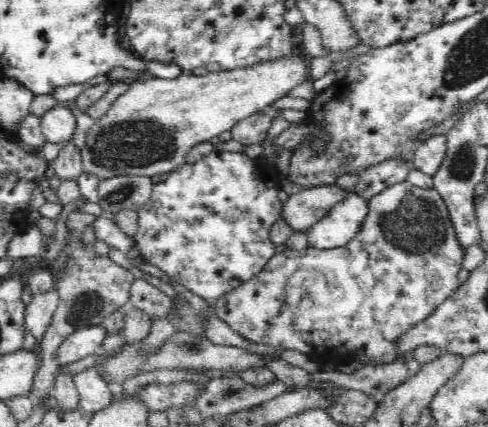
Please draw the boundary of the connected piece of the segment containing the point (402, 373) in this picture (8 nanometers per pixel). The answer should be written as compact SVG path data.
M391 360L385 362L372 362L369 366L359 368L353 374L343 372L317 371L315 379L331 380L335 385L341 385L347 389L363 391L371 397L381 401L388 391L394 390L405 382L408 369L402 360Z

